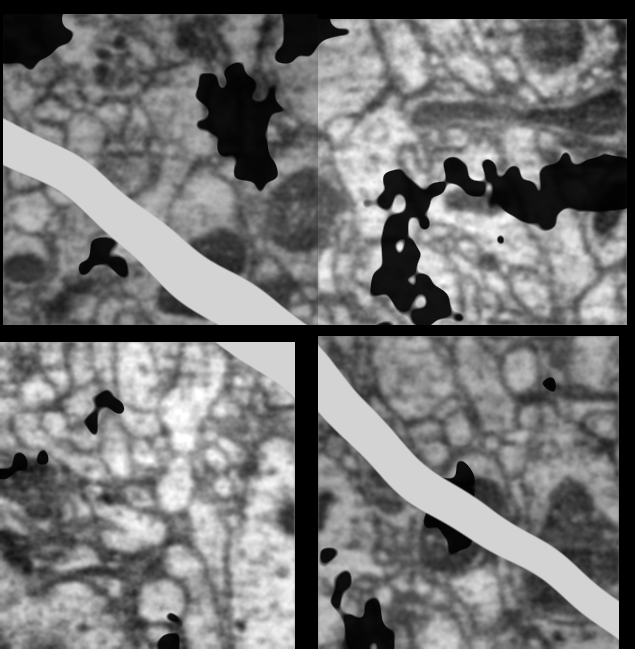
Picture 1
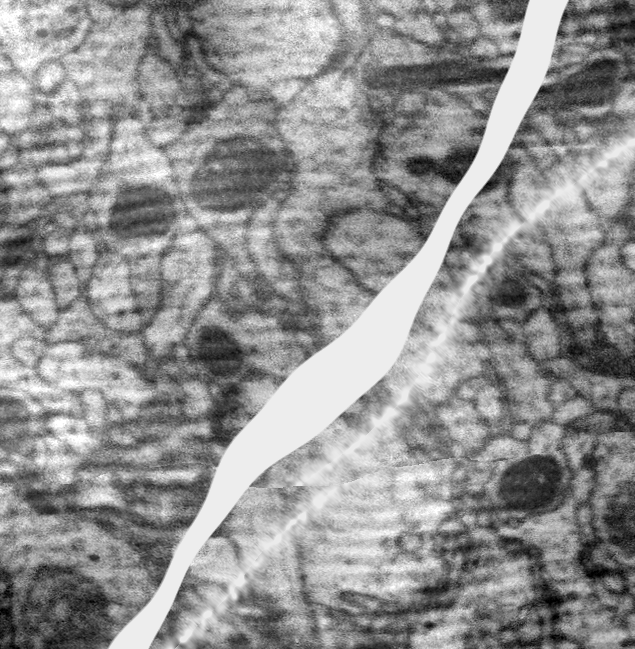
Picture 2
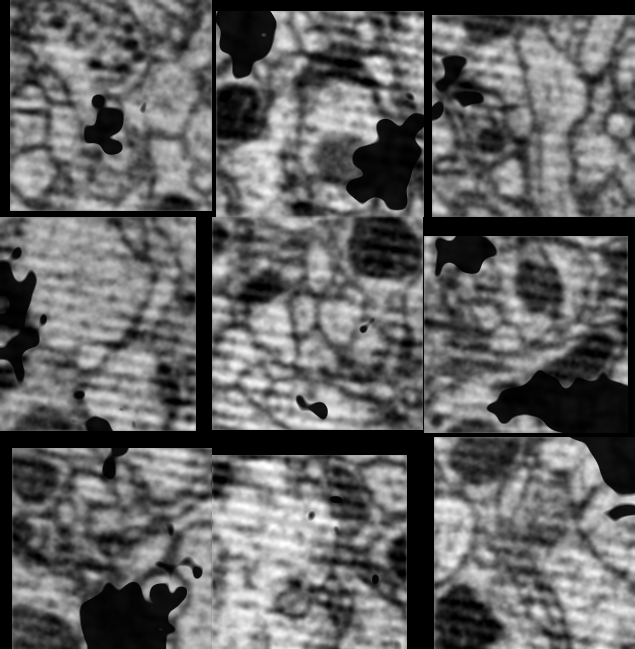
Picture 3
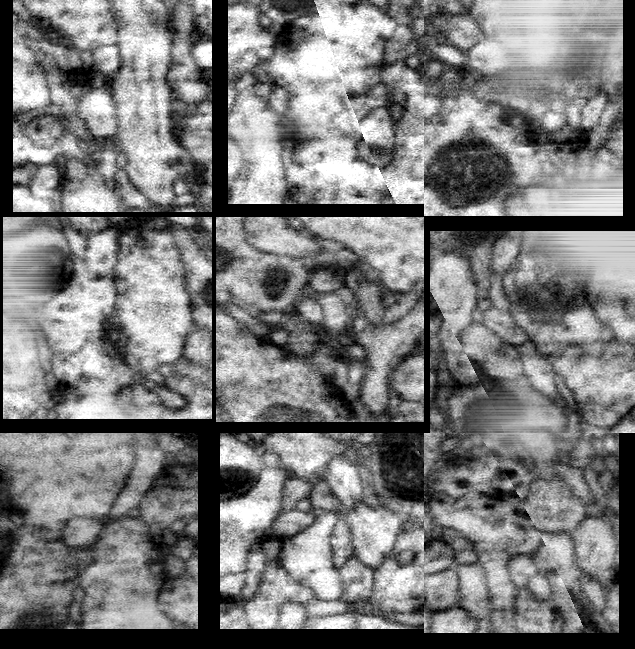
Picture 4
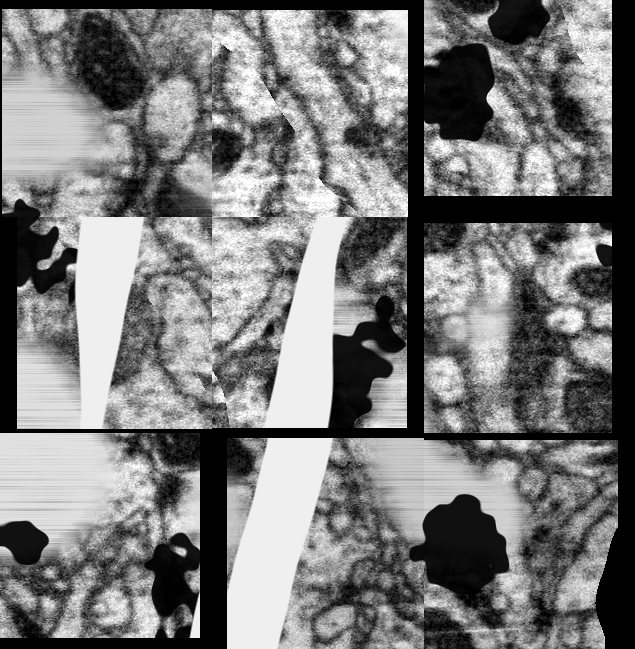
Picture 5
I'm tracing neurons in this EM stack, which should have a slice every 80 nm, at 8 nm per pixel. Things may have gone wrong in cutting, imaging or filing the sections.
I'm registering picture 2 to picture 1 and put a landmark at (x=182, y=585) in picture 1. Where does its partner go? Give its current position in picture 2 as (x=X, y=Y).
(x=229, y=543)

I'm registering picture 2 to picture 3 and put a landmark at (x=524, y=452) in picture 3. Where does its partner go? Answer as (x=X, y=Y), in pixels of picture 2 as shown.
(x=271, y=180)

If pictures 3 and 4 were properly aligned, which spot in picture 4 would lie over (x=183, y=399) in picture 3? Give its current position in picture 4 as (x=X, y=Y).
(x=178, y=564)

